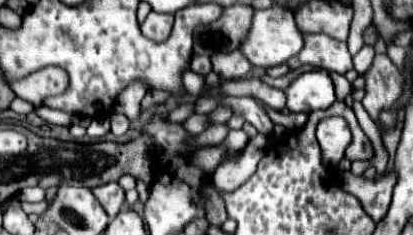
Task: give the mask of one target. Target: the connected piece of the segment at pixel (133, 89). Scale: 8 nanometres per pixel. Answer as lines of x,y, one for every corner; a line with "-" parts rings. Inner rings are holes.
135,82
117,98
117,108
121,114
129,118
129,122
141,116
141,98
145,96
145,92
147,92
145,86
141,82

